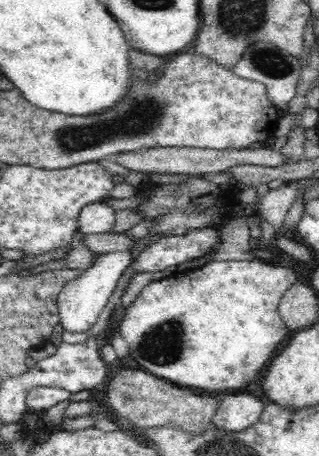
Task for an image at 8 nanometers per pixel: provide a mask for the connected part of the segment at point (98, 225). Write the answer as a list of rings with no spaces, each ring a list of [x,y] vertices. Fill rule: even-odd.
[[[96,200],[82,204],[76,216],[77,230],[83,234],[100,234],[109,232],[114,222],[115,210],[106,205],[106,201]]]

